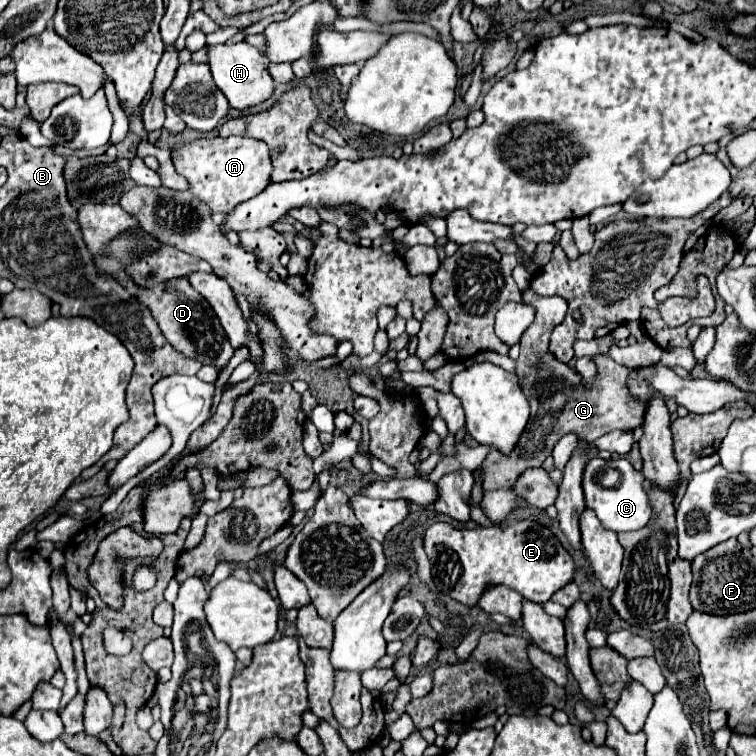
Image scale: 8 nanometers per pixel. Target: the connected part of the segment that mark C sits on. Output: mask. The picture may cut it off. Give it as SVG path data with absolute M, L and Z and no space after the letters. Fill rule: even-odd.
M594 456L584 470L584 496L586 496L586 506L596 512L602 526L608 528L608 530L614 530L614 532L640 530L648 524L648 520L652 516L652 506L650 506L648 494L644 490L644 476L642 476L642 472L634 470L632 464L626 458L602 460L600 456ZM608 468L616 468L622 474L620 484L616 488L604 488L600 484L600 478L604 476L604 472Z

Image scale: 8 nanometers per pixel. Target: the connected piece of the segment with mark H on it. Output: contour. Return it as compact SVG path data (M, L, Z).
M238 42L238 44L218 44L218 46L208 46L210 52L210 70L214 76L216 86L224 92L224 96L228 98L230 106L236 110L244 110L244 108L252 108L258 106L262 102L266 102L274 88L276 82L268 72L268 62L266 58L260 54L258 48L246 44L246 42Z

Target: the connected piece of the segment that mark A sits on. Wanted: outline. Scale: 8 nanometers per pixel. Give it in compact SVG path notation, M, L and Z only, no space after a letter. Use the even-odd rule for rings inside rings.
M222 138L196 140L190 144L178 144L174 152L176 172L190 182L190 192L200 196L214 212L230 212L240 202L246 202L260 194L270 184L272 162L268 156L268 146L252 138Z

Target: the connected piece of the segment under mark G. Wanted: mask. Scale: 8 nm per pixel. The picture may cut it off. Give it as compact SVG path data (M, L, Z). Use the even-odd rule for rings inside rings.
M530 286L522 292L524 304L534 306L536 310L534 322L528 326L528 330L522 334L520 342L520 356L516 360L516 374L520 378L522 392L526 394L532 414L530 422L520 436L520 442L516 450L510 454L510 458L504 458L496 452L488 452L482 466L482 488L484 490L494 490L500 486L514 486L518 476L528 470L542 466L542 462L552 454L554 444L564 436L564 434L578 434L586 438L588 442L594 442L596 438L612 432L612 430L634 430L644 422L644 408L638 402L632 402L628 398L628 388L624 388L624 382L628 378L626 366L614 362L612 358L606 356L596 356L594 362L598 366L598 376L596 382L592 384L590 390L584 388L582 376L572 370L568 364L562 364L552 356L549 351L549 339L552 330L560 324L567 313L568 306L562 298L556 296L538 296L536 292L530 290Z

